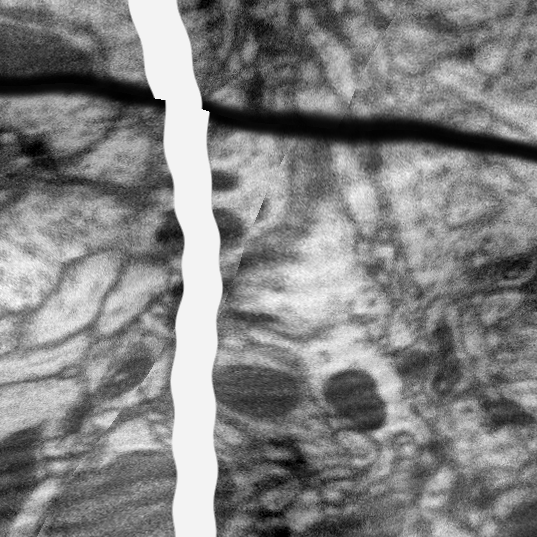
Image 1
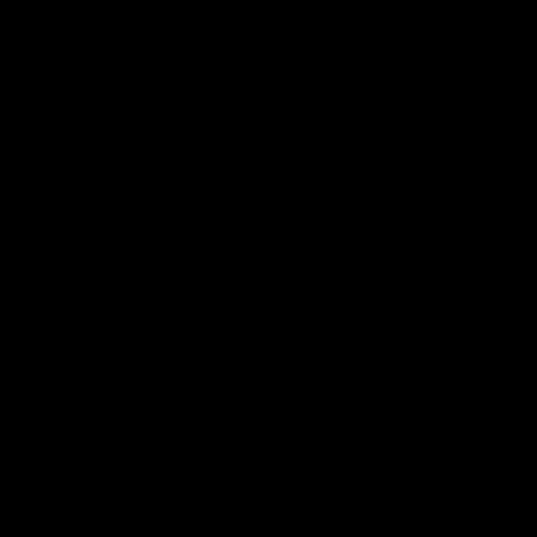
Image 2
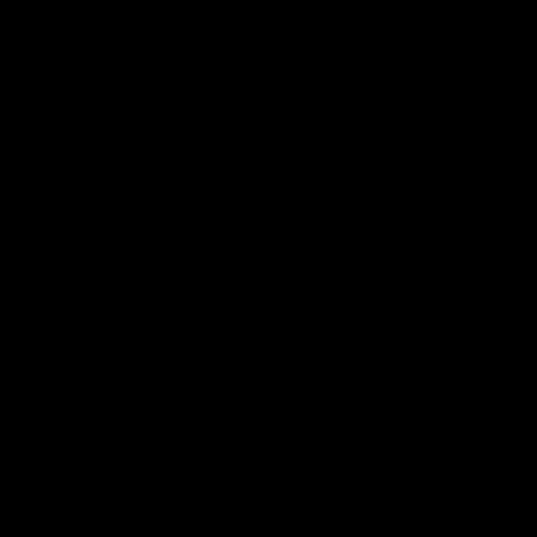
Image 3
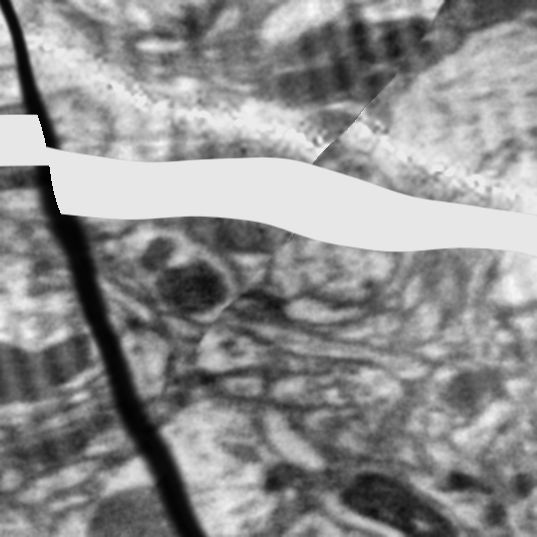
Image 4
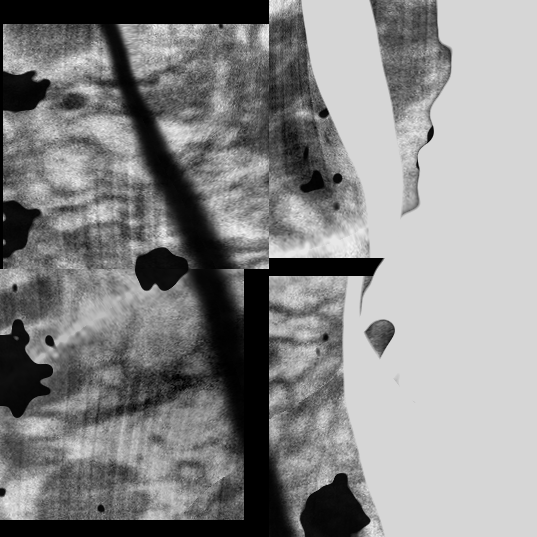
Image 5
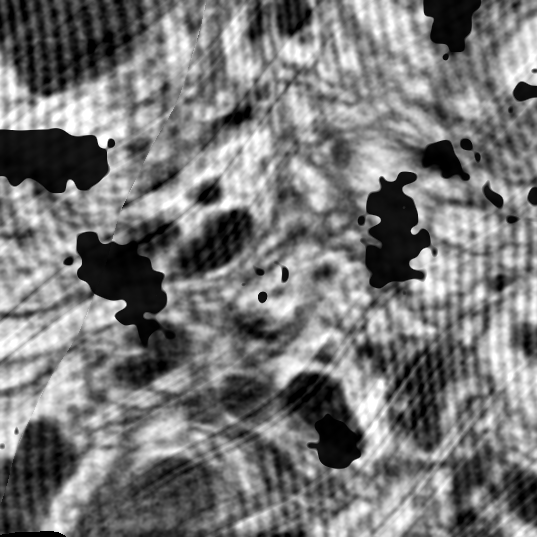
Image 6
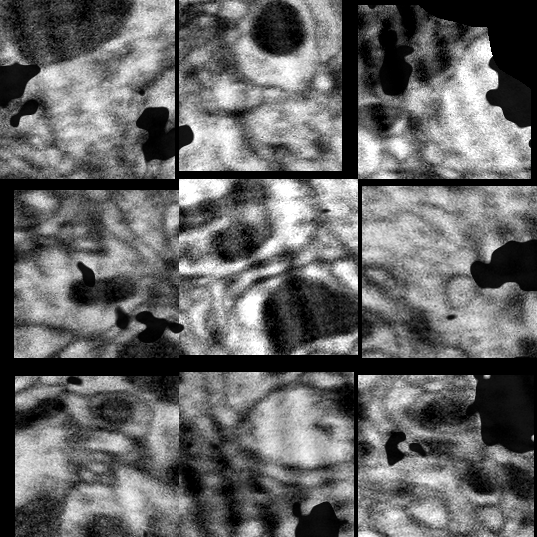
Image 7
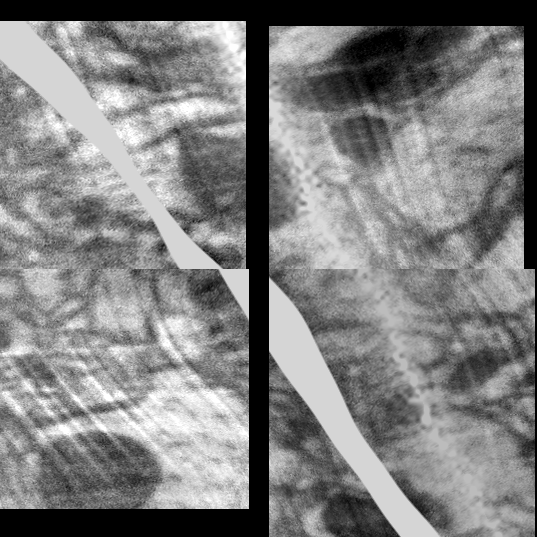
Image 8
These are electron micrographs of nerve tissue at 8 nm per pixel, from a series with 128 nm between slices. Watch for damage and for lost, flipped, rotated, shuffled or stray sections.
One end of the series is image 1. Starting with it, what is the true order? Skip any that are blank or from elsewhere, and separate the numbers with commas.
1, 6, 7, 5, 4, 8

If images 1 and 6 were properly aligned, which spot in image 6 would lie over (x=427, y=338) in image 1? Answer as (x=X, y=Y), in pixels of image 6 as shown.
(x=410, y=339)

